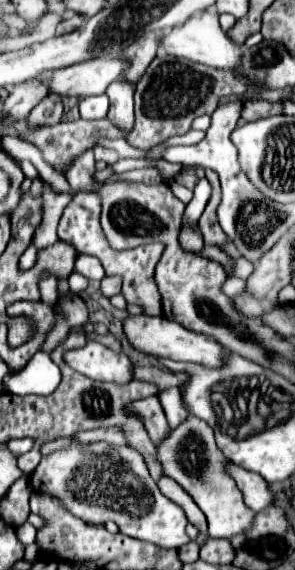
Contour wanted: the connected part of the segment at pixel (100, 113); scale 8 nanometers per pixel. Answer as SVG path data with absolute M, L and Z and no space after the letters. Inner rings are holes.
M100 94L100 96L90 96L80 100L80 116L84 120L100 120L106 118L108 112L108 96Z

